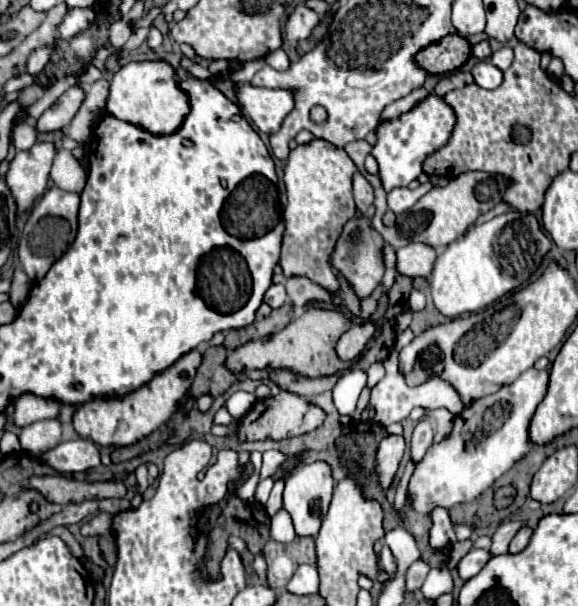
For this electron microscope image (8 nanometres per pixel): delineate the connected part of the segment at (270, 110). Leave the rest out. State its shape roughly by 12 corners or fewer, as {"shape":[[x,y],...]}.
{"shape":[[234,83],[244,117],[266,135],[294,109],[290,89]]}

